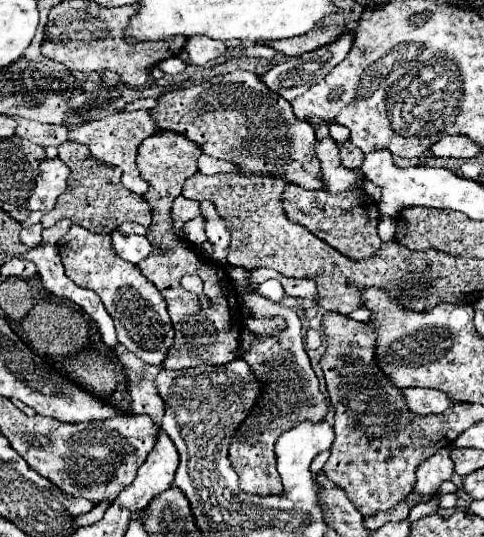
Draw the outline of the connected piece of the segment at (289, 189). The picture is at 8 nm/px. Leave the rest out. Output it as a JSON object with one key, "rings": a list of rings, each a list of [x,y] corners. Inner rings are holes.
{"rings":[[[288,183],[282,193],[282,203],[284,203],[284,213],[290,221],[306,227],[318,239],[326,241],[328,245],[332,245],[334,249],[338,249],[340,253],[344,253],[346,257],[354,261],[372,257],[382,245],[376,233],[378,207],[360,189],[350,189],[346,193],[330,193],[324,189],[308,191],[308,189],[302,189],[300,185]]]}

